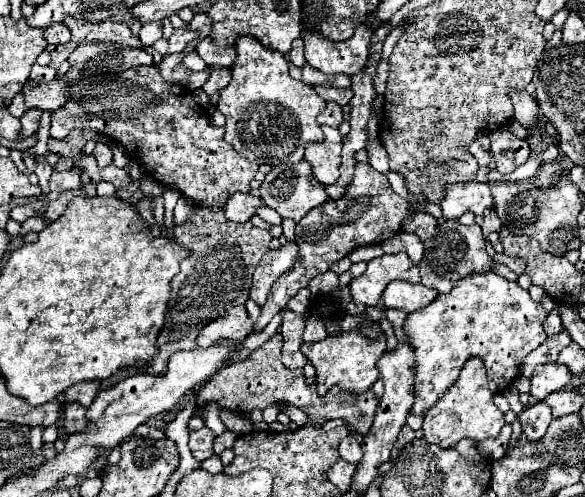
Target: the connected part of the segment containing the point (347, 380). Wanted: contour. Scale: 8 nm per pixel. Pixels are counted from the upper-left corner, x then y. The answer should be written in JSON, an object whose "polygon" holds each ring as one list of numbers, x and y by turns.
{"polygon":[[359,306,357,316,365,318,357,328,353,328,349,332,341,332,341,334,331,334,325,340,319,340,319,342,305,342,301,346,301,352,307,356,307,360,317,370,317,390,319,390,319,394,325,394,333,384,337,384,337,386,341,386,343,390,349,390,349,392,365,392,379,378,379,372,377,372,375,364,377,364,377,358,381,358,381,354,387,348,387,338,385,338,385,334,377,336,377,338,369,338,365,334,365,330,375,322,365,316,363,306]]}

